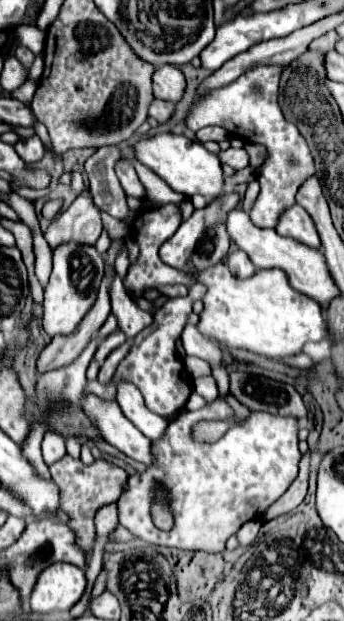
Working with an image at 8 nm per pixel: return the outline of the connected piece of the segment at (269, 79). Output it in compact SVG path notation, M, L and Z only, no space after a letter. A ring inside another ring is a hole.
M257 65L251 71L243 73L237 81L233 81L229 87L221 87L205 95L205 99L195 107L195 113L189 115L187 127L191 131L199 131L201 127L219 125L225 127L231 135L235 129L235 137L251 143L259 143L267 147L267 159L261 167L255 169L257 181L261 185L261 193L251 209L251 219L259 227L271 227L275 229L283 211L293 207L295 195L299 187L315 175L315 161L311 159L311 149L307 147L307 141L295 127L295 123L287 121L283 117L283 111L277 103L279 93L279 79L283 73L283 65ZM253 87L259 87L261 91L251 91Z

